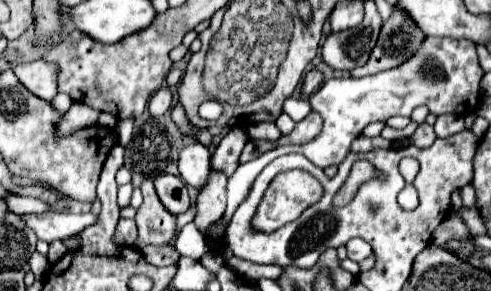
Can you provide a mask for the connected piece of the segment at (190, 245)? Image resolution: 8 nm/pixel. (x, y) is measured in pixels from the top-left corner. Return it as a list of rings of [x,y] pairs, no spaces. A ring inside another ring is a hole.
[[[188,223],[178,239],[176,239],[176,249],[182,257],[190,257],[190,259],[200,259],[202,257],[202,251],[196,251],[196,249],[202,249],[206,245],[206,239],[204,239],[204,233],[198,231],[198,227],[194,223]]]

